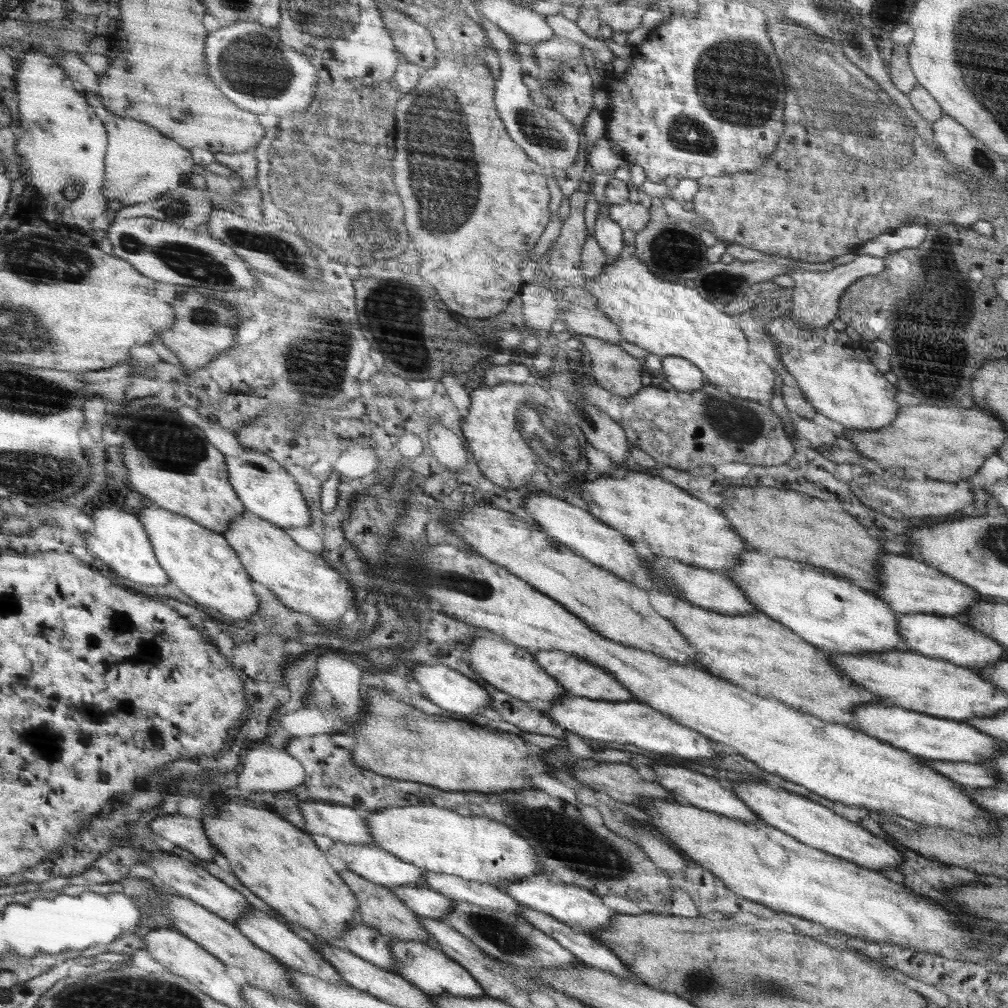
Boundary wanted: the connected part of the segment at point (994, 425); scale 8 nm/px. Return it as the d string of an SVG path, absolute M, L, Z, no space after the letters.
M920 404L912 408L902 408L900 418L892 422L892 426L886 426L884 430L876 432L844 432L844 435L860 454L864 454L870 460L876 460L880 466L874 469L888 468L893 469L899 465L907 472L908 468L914 467L922 472L928 478L941 479L945 482L958 483L967 481L973 475L976 475L978 468L984 464L984 460L1006 442L1006 430L1000 420L990 416L988 412L980 408L956 408L956 406L930 406L930 404Z

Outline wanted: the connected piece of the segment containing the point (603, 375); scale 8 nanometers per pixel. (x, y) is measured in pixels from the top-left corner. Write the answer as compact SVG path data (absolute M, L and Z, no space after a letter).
M578 335L590 352L592 375L602 388L622 398L634 397L642 389L640 362L618 344L590 335Z

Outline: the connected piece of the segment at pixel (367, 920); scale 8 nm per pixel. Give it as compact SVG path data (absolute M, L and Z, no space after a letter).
M344 870L344 882L356 890L356 898L359 901L359 918L369 927L376 929L382 935L388 935L396 941L421 941L431 944L433 937L422 925L422 918L411 907L400 899L389 887L385 887L356 874L355 871Z

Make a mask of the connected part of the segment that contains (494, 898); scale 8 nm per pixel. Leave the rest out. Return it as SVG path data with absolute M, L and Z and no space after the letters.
M430 871L424 872L422 879L424 879L424 886L437 890L453 900L462 900L489 909L508 910L516 915L523 910L523 905L506 891L488 883Z

